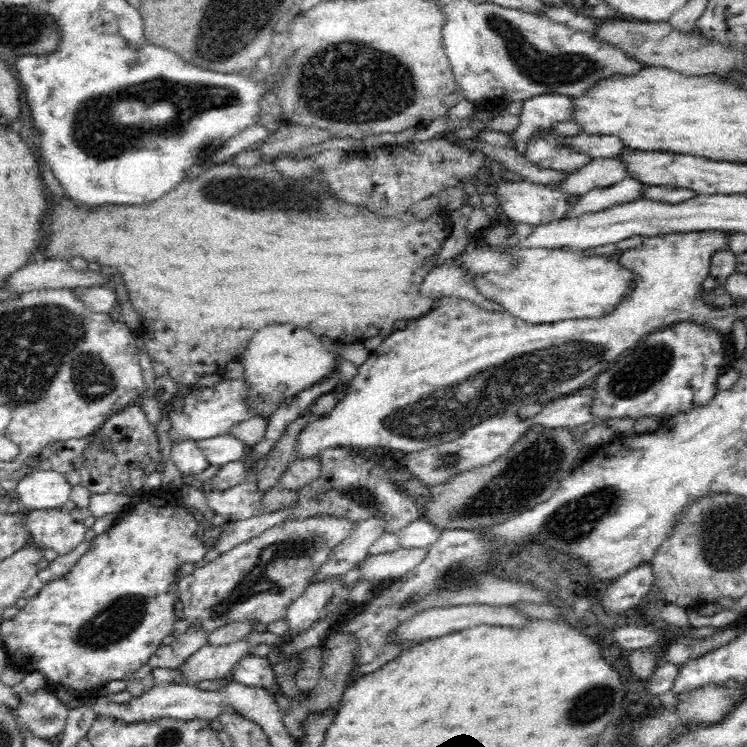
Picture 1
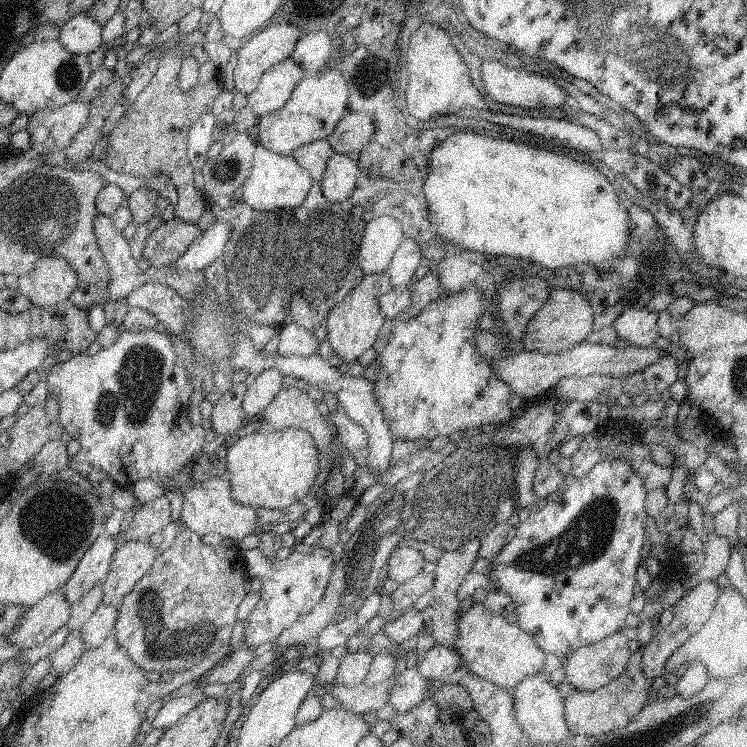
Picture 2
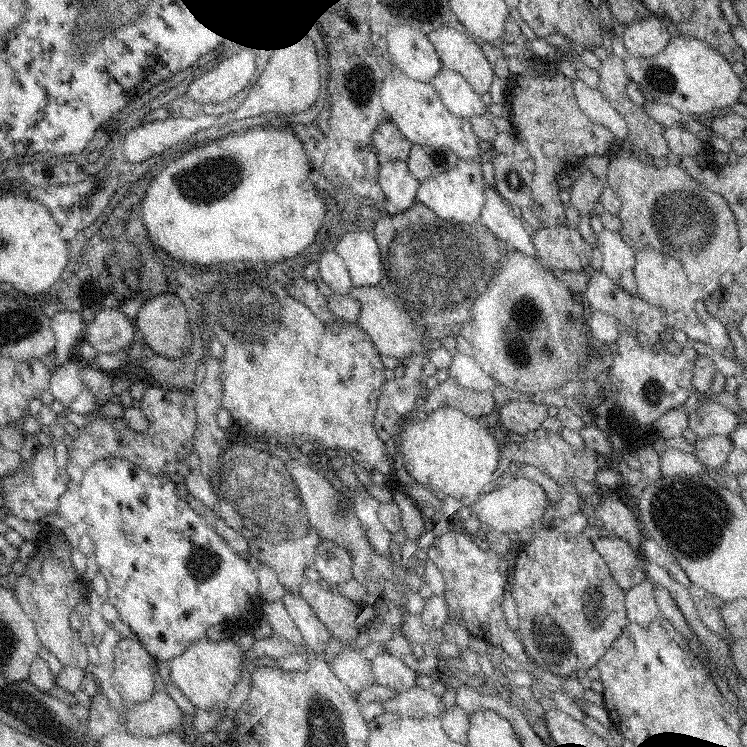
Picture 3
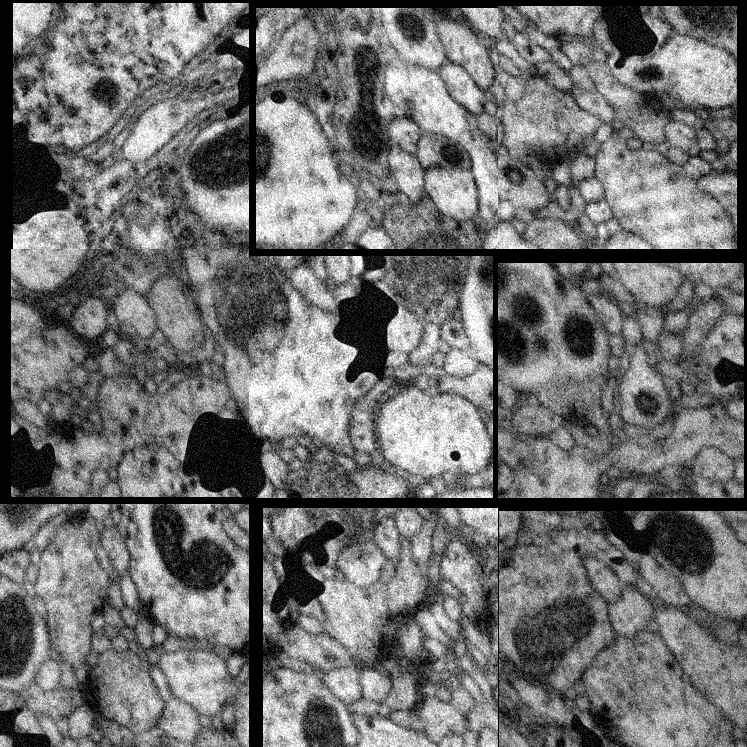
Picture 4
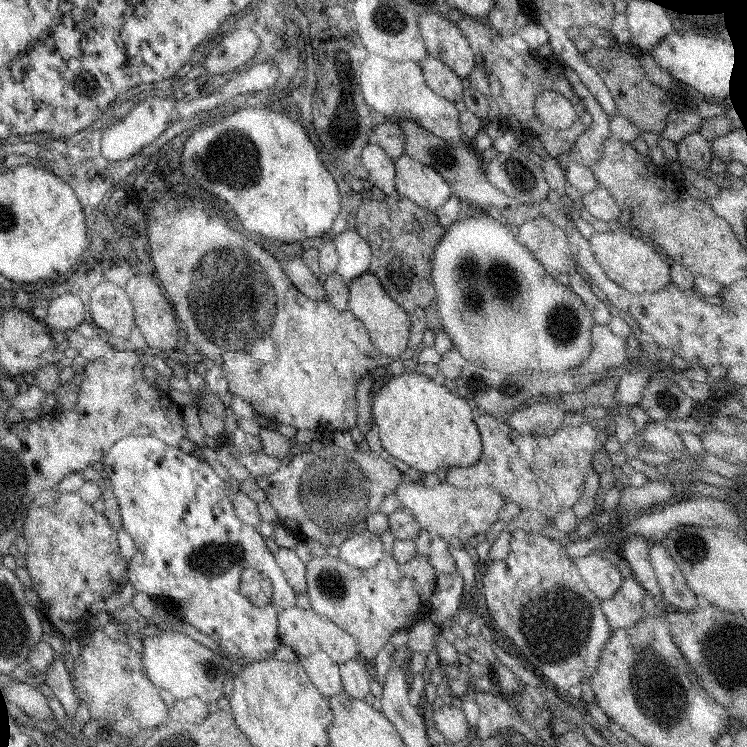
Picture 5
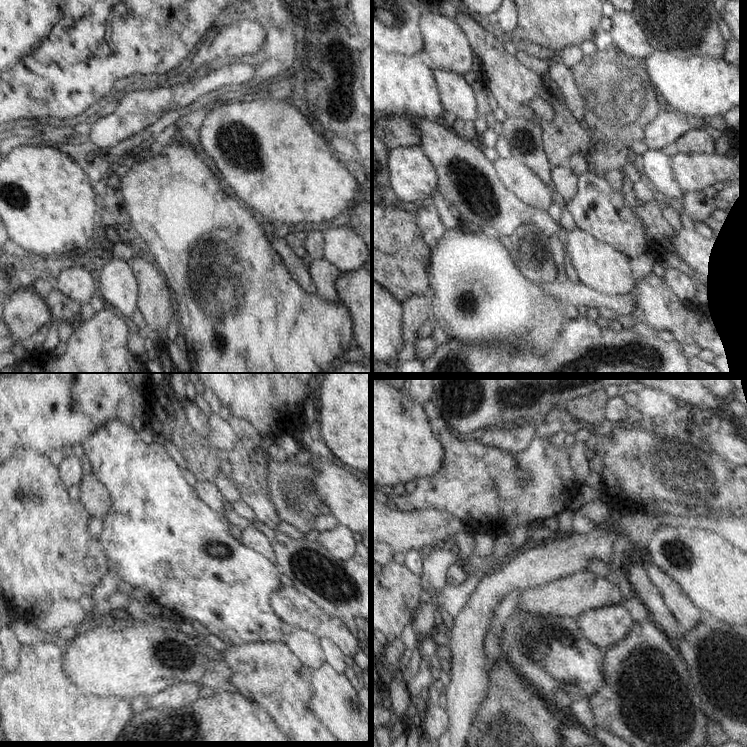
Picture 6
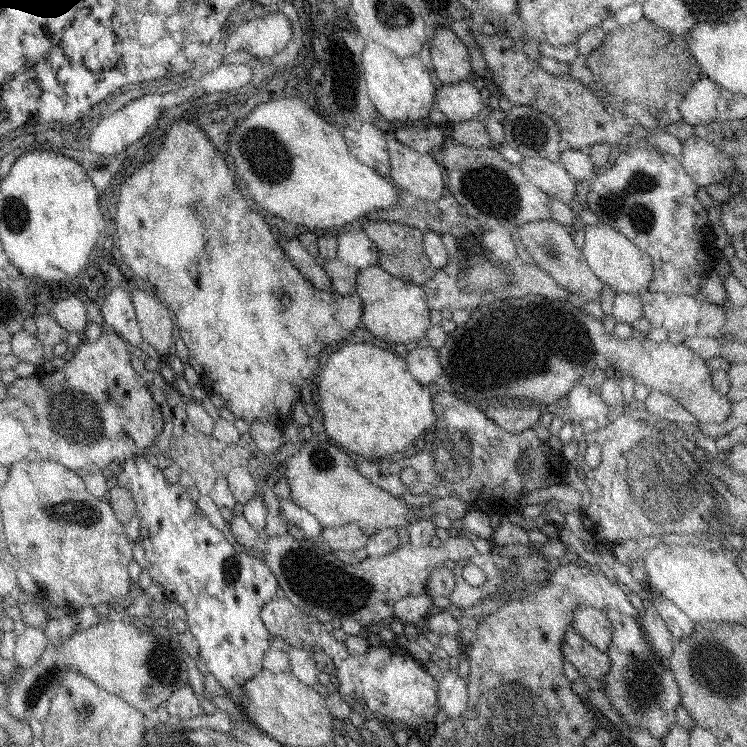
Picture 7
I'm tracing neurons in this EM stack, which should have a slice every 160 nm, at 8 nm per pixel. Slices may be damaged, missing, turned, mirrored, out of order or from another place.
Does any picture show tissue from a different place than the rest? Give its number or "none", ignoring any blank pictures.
1

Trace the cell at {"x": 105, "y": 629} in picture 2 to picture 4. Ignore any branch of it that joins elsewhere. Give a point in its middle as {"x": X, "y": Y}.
{"x": 630, "y": 615}

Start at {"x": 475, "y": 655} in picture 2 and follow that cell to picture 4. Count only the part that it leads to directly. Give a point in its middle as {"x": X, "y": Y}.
{"x": 199, "y": 677}

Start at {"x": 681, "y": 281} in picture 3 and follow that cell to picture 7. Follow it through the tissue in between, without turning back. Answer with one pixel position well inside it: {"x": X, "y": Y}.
{"x": 616, "y": 261}

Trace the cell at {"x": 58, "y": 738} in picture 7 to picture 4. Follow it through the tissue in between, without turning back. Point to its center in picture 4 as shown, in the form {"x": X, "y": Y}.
{"x": 119, "y": 685}

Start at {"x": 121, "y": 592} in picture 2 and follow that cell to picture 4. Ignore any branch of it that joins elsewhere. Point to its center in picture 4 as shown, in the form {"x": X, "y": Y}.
{"x": 601, "y": 577}

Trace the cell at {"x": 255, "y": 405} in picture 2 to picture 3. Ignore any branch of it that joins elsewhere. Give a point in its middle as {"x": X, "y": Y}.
{"x": 464, "y": 370}

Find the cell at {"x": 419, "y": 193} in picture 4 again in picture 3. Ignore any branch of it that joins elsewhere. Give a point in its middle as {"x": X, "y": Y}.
{"x": 400, "y": 188}

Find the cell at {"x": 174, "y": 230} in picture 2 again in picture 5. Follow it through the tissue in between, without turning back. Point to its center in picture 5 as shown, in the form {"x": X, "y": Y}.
{"x": 546, "y": 241}

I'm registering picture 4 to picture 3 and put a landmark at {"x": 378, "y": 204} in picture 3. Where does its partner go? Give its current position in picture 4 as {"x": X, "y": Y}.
{"x": 393, "y": 197}

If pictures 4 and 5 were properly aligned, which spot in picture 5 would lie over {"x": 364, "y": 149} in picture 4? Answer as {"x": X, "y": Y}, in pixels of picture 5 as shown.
{"x": 347, "y": 154}

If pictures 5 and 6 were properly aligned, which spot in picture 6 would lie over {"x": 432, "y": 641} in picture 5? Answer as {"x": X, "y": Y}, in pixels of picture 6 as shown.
{"x": 416, "y": 647}

